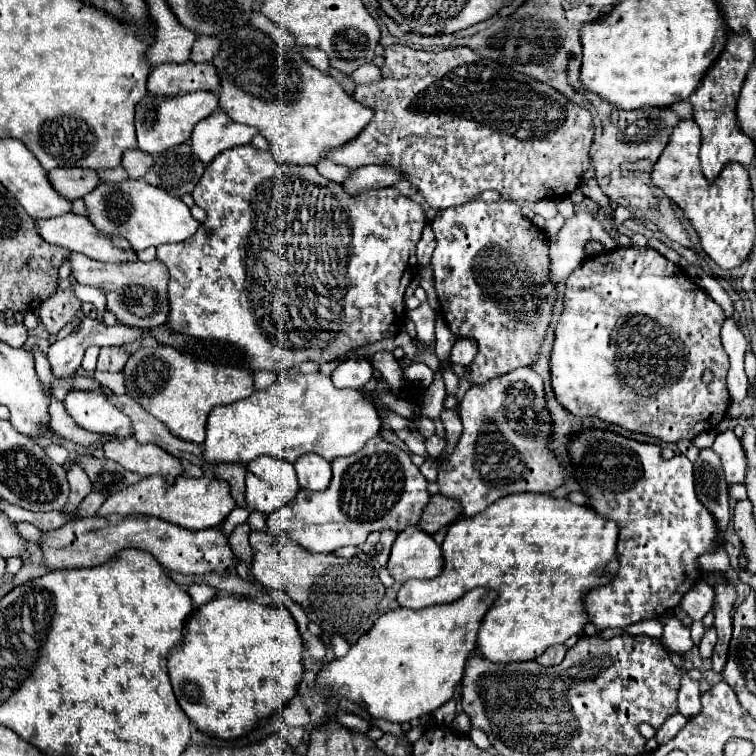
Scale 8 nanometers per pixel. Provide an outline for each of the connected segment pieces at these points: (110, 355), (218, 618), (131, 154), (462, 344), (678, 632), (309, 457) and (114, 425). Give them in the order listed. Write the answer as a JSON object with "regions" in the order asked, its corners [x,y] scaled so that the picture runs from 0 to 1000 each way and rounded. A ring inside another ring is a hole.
{"regions":[[[[135,459],[130,470],[130,488],[132,491],[159,491],[167,483],[169,472],[172,467],[167,459]]],[[[288,787],[283,790],[280,795],[275,795],[272,800],[262,803],[254,816],[249,819],[246,824],[246,835],[243,835],[243,845],[241,851],[228,858],[225,869],[222,869],[222,890],[225,890],[225,901],[228,901],[228,909],[230,909],[230,919],[238,930],[238,935],[243,938],[243,943],[251,948],[251,954],[267,967],[267,970],[275,970],[280,975],[291,975],[291,978],[312,978],[317,972],[323,972],[325,967],[331,967],[336,962],[336,956],[341,951],[349,951],[365,940],[370,940],[389,919],[392,919],[392,911],[399,901],[399,890],[402,890],[402,880],[399,880],[399,866],[402,866],[402,848],[397,843],[397,835],[394,835],[394,827],[389,821],[389,816],[373,806],[373,803],[360,803],[360,800],[347,800],[341,795],[333,795],[333,792],[312,792],[310,787]]],[[[175,197],[169,202],[164,202],[161,208],[161,221],[167,224],[172,237],[188,237],[190,229],[201,221],[201,205],[185,200],[185,197]]],[[[606,446],[601,459],[598,459],[598,467],[595,467],[595,480],[606,480],[606,483],[622,483],[624,475],[630,472],[632,467],[632,454],[627,448],[614,448],[614,446]]],[[[889,816],[889,819],[878,821],[878,840],[873,843],[873,853],[884,864],[905,866],[918,856],[918,848],[913,843],[913,832],[902,821]]],[[[405,599],[402,604],[397,604],[389,612],[389,620],[392,620],[394,639],[399,647],[407,647],[407,649],[434,647],[439,623],[437,623],[437,612],[429,610],[426,604],[421,604],[415,599]]],[[[93,517],[85,528],[85,541],[114,570],[159,578],[175,575],[172,554],[127,517]]]]}

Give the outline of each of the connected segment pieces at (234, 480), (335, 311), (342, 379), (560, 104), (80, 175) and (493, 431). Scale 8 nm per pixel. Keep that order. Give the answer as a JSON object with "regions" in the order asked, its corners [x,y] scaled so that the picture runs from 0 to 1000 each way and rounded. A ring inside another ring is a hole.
{"regions":[[[[288,615],[286,618],[286,631],[294,631],[307,642],[307,657],[315,668],[325,668],[323,663],[323,628],[325,618],[323,615]]],[[[333,192],[302,197],[291,202],[270,224],[267,237],[262,239],[257,255],[254,255],[259,271],[272,279],[272,295],[265,298],[265,303],[243,321],[217,324],[214,329],[206,329],[206,343],[222,353],[225,372],[222,372],[222,433],[228,433],[235,440],[259,446],[259,448],[283,448],[304,454],[323,464],[320,485],[331,493],[339,491],[370,491],[394,485],[405,478],[415,478],[418,483],[429,483],[442,478],[447,470],[455,470],[463,462],[484,459],[497,451],[505,451],[534,430],[534,385],[542,377],[545,366],[553,361],[550,348],[550,321],[556,319],[556,308],[563,298],[563,287],[558,274],[545,266],[542,261],[534,261],[524,247],[505,247],[505,250],[489,250],[487,255],[476,258],[460,258],[452,253],[452,247],[421,229],[415,218],[370,218],[360,208],[357,200],[341,200]]],[[[468,472],[450,480],[439,493],[439,507],[447,515],[481,515],[481,509],[492,501],[492,483],[484,475]]],[[[516,60],[508,78],[508,104],[495,112],[474,112],[468,123],[476,126],[481,142],[495,147],[492,160],[460,192],[437,197],[431,210],[463,224],[492,216],[529,224],[534,237],[553,247],[571,276],[611,271],[643,250],[661,253],[672,266],[709,269],[720,261],[746,261],[767,245],[770,229],[780,221],[783,155],[780,147],[757,139],[728,112],[664,89],[651,78],[640,78],[619,62],[574,70]]],[[[98,221],[98,224],[69,224],[63,229],[63,239],[82,261],[90,261],[93,266],[111,261],[114,255],[119,255],[132,242],[127,226],[103,224],[103,221]]],[[[701,485],[680,488],[638,509],[627,509],[616,525],[608,530],[608,554],[614,562],[611,581],[598,599],[593,615],[579,623],[579,644],[590,657],[603,657],[611,663],[614,681],[624,684],[651,668],[656,660],[675,652],[709,649],[722,652],[743,642],[743,626],[738,610],[725,599],[725,575],[728,575],[728,549],[720,536],[717,504],[706,504]]]]}

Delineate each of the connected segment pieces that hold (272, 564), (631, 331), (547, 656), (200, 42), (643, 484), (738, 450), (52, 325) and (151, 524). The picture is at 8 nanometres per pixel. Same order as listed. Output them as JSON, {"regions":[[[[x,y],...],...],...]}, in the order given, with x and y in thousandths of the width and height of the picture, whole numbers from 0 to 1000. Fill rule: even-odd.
{"regions":[[[[352,702],[331,705],[331,724],[336,729],[331,747],[336,766],[349,776],[381,784],[426,835],[447,837],[460,851],[471,851],[471,845],[500,819],[497,800],[511,779],[492,745],[484,745],[476,737],[450,739],[442,731],[407,731],[384,713],[357,710]]],[[[815,327],[780,337],[749,372],[746,409],[733,435],[728,467],[733,525],[765,552],[794,552],[831,570],[854,573],[884,586],[942,570],[963,541],[960,493],[966,478],[952,454],[955,427],[955,406],[868,329]],[[934,488],[944,493],[939,512],[929,507]]],[[[730,853],[725,856],[709,874],[720,882],[728,882],[728,880],[738,880],[749,866],[749,853]]],[[[262,49],[251,67],[251,81],[257,81],[257,83],[280,81],[283,73],[288,70],[288,62],[291,62],[288,49]]],[[[775,565],[759,573],[751,586],[754,626],[765,636],[767,647],[778,655],[778,671],[820,697],[820,713],[815,721],[820,755],[817,761],[791,779],[783,779],[772,787],[772,808],[778,824],[791,832],[807,829],[831,829],[844,821],[868,819],[876,811],[897,803],[899,792],[915,774],[926,766],[923,737],[952,726],[958,716],[950,705],[950,692],[942,679],[926,668],[926,660],[918,649],[918,618],[905,602],[892,602],[889,607],[876,607],[876,591],[862,586],[847,586],[831,578],[823,578],[807,567]]],[[[971,570],[950,573],[942,597],[947,597],[955,607],[955,618],[960,626],[963,639],[984,639],[987,628],[987,604],[979,581],[971,575]]],[[[77,382],[63,398],[50,406],[50,417],[61,430],[63,440],[77,440],[87,427],[93,427],[106,409],[106,398],[101,396],[98,385]]],[[[146,681],[146,684],[98,687],[74,702],[56,705],[53,726],[56,726],[56,747],[61,750],[61,755],[135,747],[159,726],[196,729],[209,739],[209,745],[217,753],[235,755],[243,761],[265,761],[275,755],[294,758],[299,753],[310,753],[310,739],[312,739],[294,702],[288,700],[249,702],[196,681],[183,681],[183,684]]]]}

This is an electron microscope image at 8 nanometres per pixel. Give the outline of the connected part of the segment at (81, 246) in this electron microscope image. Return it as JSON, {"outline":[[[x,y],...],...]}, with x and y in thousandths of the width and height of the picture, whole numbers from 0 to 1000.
{"outline":[[[85,282],[77,287],[66,287],[66,290],[45,290],[45,298],[58,319],[87,327],[101,335],[111,335],[114,340],[122,340],[130,345],[159,348],[159,345],[183,343],[175,329],[172,332],[153,329],[148,319],[140,311],[130,308],[124,298],[108,284]]]}

